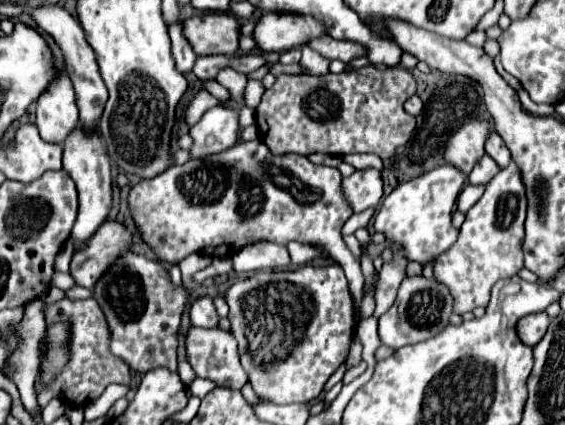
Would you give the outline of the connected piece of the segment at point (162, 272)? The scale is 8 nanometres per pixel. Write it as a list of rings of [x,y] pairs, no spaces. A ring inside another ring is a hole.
[[[134,251],[122,253],[96,281],[92,297],[98,301],[110,329],[110,351],[114,357],[122,359],[132,371],[148,373],[156,367],[166,367],[172,373],[178,373],[178,329],[182,323],[182,311],[188,303],[188,291],[184,285],[174,285],[168,271],[158,261],[150,261]]]

